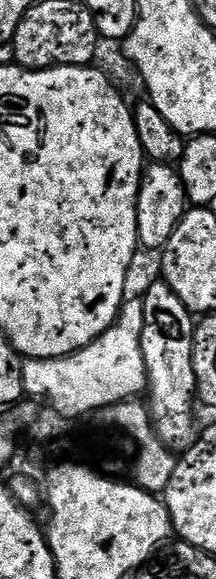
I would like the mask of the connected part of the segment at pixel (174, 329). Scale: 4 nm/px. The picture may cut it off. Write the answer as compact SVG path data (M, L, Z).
M161 279L148 287L143 297L143 334L141 351L147 364L147 393L151 424L161 443L172 451L190 449L197 436L195 417L191 414L191 404L196 404L195 376L193 375L193 335L197 324L196 318L177 299L177 295Z

